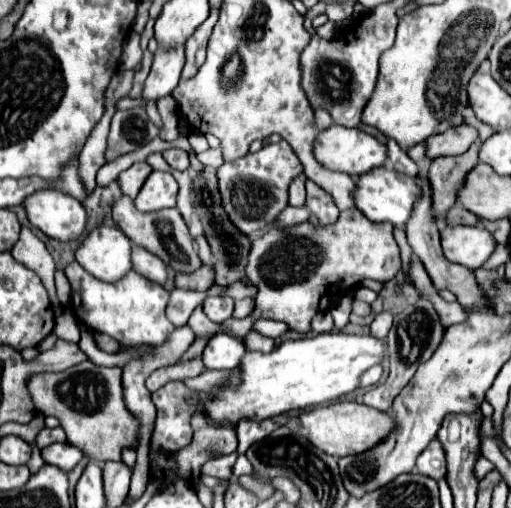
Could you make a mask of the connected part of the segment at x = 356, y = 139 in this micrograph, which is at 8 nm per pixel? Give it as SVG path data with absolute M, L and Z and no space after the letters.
M336 124L322 130L316 136L316 140L312 144L312 152L324 168L336 170L336 172L346 172L348 176L366 174L368 170L384 164L384 160L386 160L386 146L380 144L374 136L370 136L358 128L340 128Z

